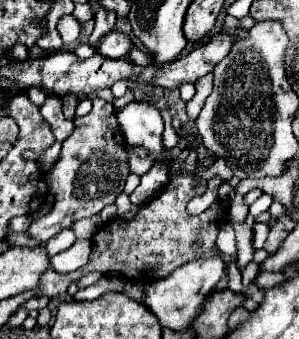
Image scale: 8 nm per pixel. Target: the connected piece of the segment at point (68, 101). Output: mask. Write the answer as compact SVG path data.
M67 93L67 95L61 97L61 103L63 103L63 115L65 115L67 119L73 119L73 113L75 113L77 101L79 101L79 97L73 95L73 93Z

